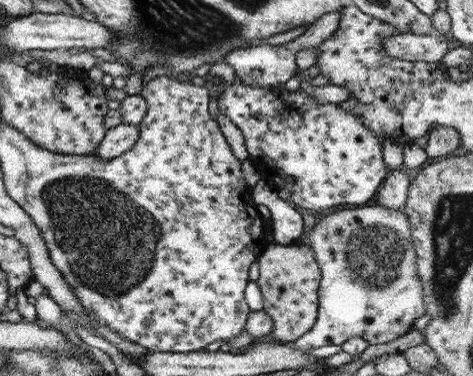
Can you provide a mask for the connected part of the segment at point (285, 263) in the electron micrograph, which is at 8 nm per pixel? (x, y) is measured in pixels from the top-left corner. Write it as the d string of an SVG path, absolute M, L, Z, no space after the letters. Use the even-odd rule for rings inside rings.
M269 242L258 255L259 275L257 285L262 297L262 308L272 319L270 336L281 344L292 344L315 323L317 317L317 290L321 270L308 244L280 245Z

